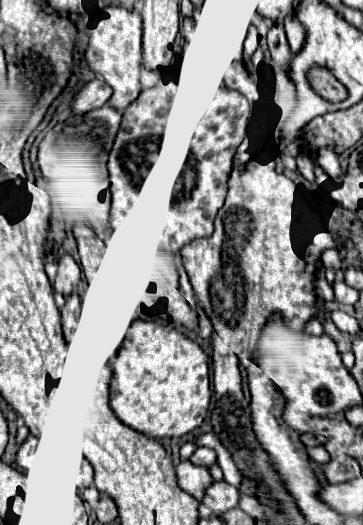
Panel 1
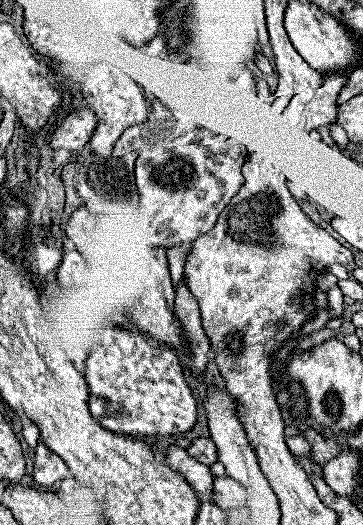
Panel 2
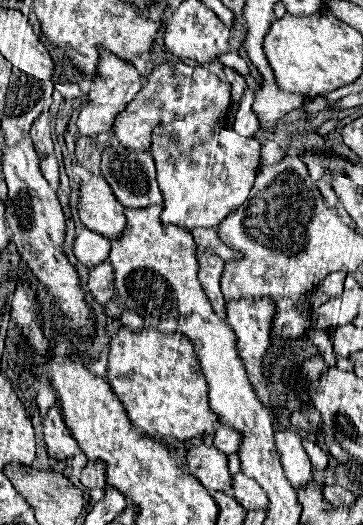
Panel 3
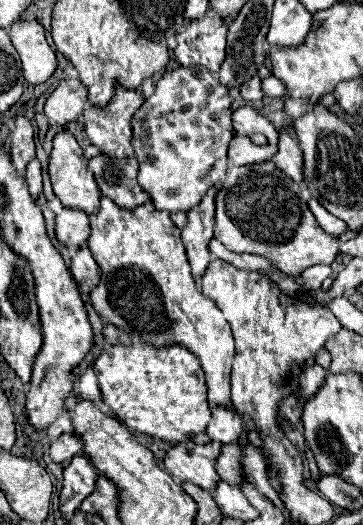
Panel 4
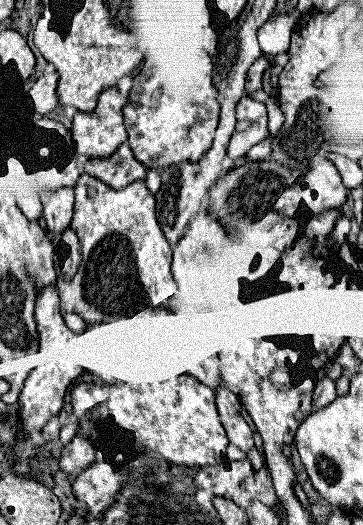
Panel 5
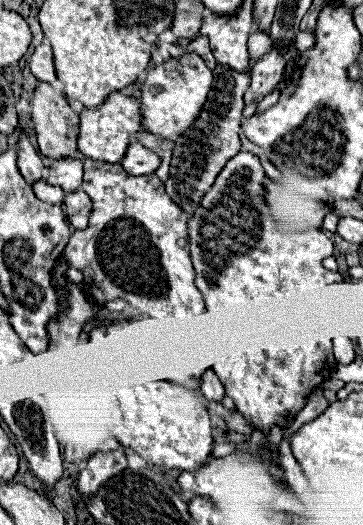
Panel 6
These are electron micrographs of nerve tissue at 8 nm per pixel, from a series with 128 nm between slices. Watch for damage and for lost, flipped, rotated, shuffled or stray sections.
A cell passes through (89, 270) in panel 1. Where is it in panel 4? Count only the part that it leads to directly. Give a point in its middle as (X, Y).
(72, 182)

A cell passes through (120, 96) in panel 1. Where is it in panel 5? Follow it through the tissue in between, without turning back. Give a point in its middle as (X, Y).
(99, 134)

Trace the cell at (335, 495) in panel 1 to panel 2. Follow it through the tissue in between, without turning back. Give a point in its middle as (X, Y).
(343, 474)

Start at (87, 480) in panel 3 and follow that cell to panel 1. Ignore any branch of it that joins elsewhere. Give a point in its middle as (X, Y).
(106, 510)

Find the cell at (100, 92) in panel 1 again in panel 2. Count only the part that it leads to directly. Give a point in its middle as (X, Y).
(75, 132)

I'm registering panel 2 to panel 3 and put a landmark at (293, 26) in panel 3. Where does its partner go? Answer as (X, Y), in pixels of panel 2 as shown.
(312, 19)

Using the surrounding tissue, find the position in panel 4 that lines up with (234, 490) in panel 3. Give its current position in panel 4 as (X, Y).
(210, 490)

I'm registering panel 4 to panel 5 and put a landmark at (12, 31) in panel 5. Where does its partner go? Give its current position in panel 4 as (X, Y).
(22, 30)

